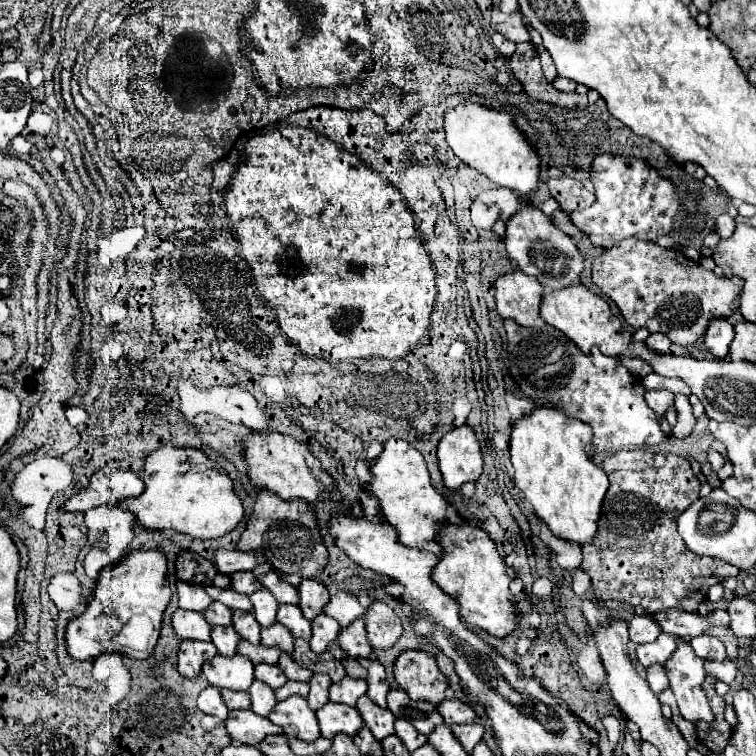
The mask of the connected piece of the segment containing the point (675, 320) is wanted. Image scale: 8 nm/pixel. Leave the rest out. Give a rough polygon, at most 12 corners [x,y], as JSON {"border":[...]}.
{"border":[[634,236],[592,282],[634,330],[694,344],[738,310],[738,276]]}

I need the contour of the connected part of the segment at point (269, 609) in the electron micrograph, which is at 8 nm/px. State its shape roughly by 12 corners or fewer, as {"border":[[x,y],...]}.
{"border":[[266,590],[250,596],[254,618],[262,628],[276,622],[278,602]]}

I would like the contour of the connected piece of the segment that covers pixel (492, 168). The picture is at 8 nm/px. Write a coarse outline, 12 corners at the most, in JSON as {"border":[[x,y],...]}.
{"border":[[446,112],[452,152],[528,198],[540,158],[510,114]]}

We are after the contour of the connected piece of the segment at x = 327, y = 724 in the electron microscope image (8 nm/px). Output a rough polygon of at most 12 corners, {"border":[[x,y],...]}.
{"border":[[326,702],[318,712],[320,732],[354,736],[364,720],[346,704]]}

